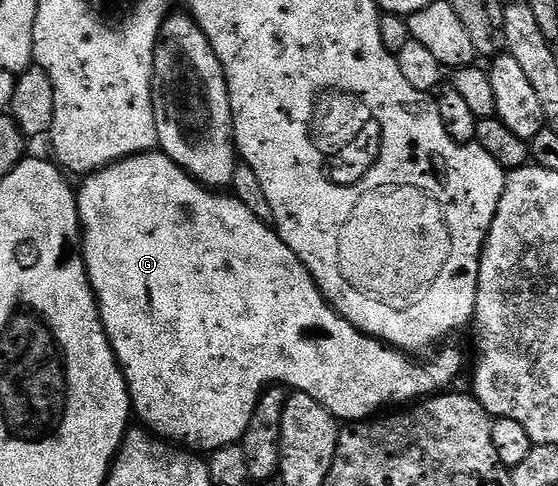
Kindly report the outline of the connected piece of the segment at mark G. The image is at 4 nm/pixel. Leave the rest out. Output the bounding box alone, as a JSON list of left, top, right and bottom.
[76,149,464,452]

